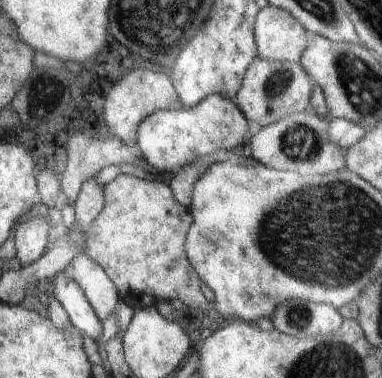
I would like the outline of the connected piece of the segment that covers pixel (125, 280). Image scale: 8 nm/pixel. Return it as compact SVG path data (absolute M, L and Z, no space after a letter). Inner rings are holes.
M120 173L103 186L102 194L106 198L105 205L94 219L91 228L85 232L88 246L83 252L103 268L116 286L119 298L133 308L135 304L155 306L158 302L171 301L174 298L182 300L190 310L204 307L208 301L202 292L202 282L194 268L190 268L190 261L185 253L186 236L188 228L192 226L192 216L184 206L176 202L168 181L159 177L150 181Z

